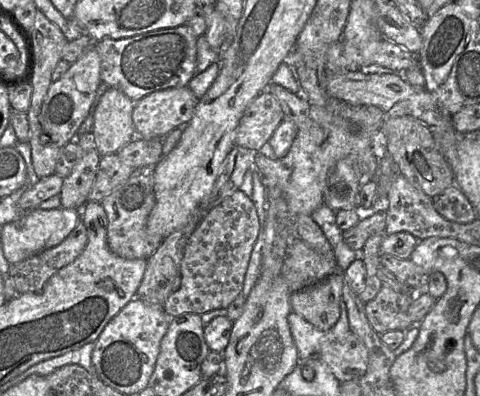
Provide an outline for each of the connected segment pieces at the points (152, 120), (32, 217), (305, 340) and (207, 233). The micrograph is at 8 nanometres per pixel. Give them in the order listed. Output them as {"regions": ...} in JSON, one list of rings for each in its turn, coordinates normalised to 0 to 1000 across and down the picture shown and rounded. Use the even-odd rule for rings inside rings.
{"regions":[[[[392,215],[317,232],[279,260],[283,343],[340,348],[358,328],[381,323],[402,295],[413,258]]],[[[125,523],[90,530],[75,525],[52,538],[38,556],[4,571],[2,614],[10,654],[21,669],[33,667],[125,616],[152,583],[167,556],[169,528]]],[[[606,785],[600,795],[604,836],[621,886],[623,912],[663,902],[667,884],[685,866],[685,836],[667,836]]],[[[498,477],[440,528],[396,596],[377,659],[377,722],[342,768],[352,801],[383,790],[421,795],[473,780],[502,740],[527,624],[540,591],[540,553],[521,497]]]]}

